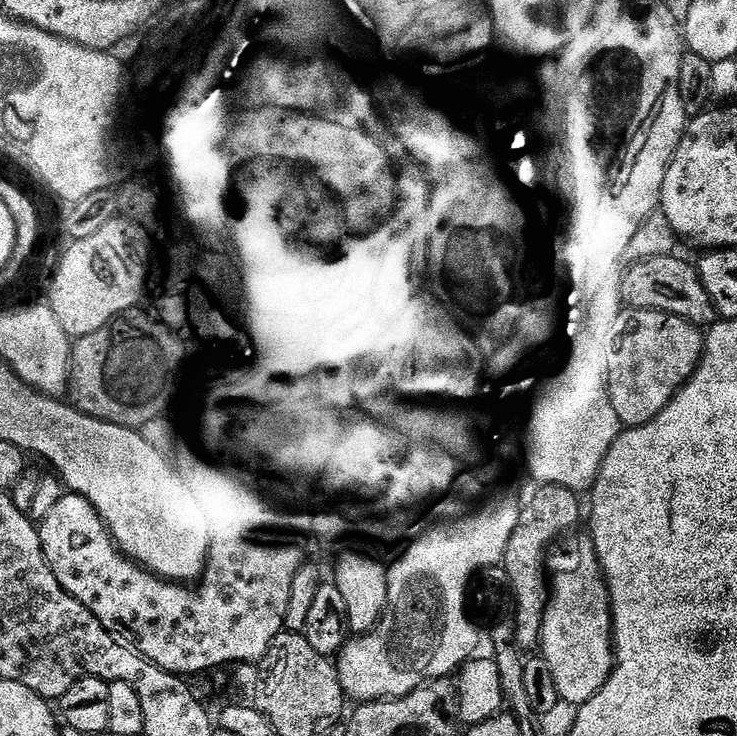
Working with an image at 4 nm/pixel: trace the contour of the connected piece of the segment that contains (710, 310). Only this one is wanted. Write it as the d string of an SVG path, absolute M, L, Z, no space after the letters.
M669 254L648 258L642 262L644 264L634 267L633 270L631 267L626 278L632 298L631 307L646 312L669 312L697 326L711 326L717 323L716 306L710 294L704 289L699 271L678 257L679 255Z

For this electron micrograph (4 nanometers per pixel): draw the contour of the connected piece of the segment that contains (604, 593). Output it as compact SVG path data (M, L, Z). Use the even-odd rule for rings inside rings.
M591 543L576 544L565 552L558 552L546 565L550 573L550 595L548 608L544 611L544 625L538 652L546 662L546 666L550 666L550 674L554 674L554 686L558 686L561 701L565 705L579 706L599 695L604 684L611 678L614 667L612 603L608 597L608 583L604 580L604 572L600 569L600 559L596 557L596 550Z

